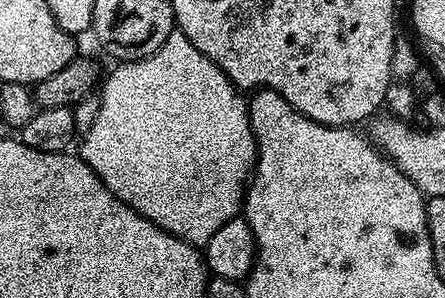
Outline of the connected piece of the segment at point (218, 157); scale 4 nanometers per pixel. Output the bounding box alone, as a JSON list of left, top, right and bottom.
[87,29,257,245]

